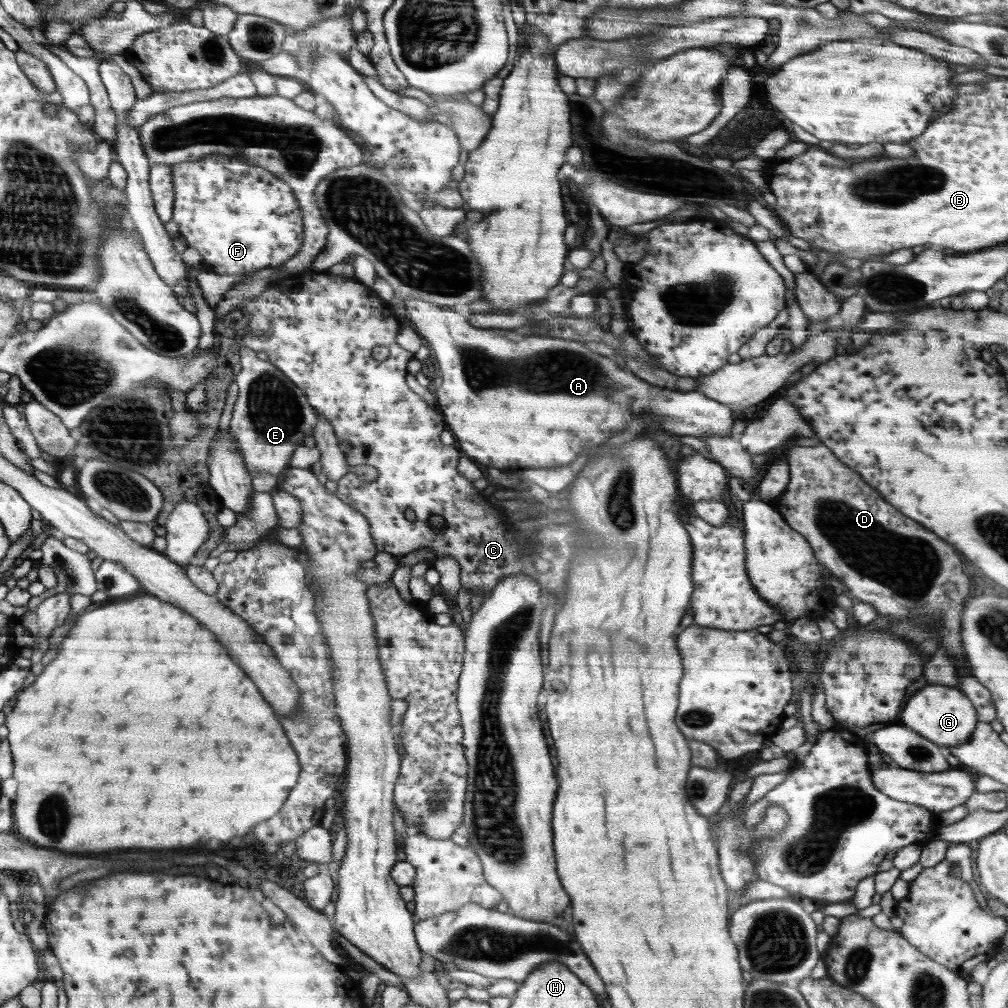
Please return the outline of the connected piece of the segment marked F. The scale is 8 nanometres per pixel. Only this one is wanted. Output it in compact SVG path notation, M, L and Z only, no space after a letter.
M211 155L208 159L175 165L177 202L173 220L189 247L204 255L207 268L218 274L235 276L277 268L288 262L304 242L303 214L288 184L270 172L242 160Z

